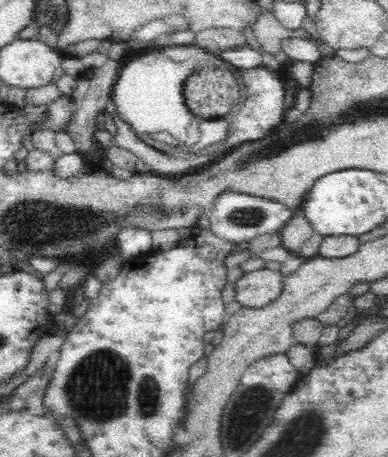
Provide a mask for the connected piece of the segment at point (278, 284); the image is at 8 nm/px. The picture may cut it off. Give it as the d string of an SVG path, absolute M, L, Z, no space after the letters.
M281 270L249 271L236 282L236 299L243 305L263 307L281 295L285 275Z

